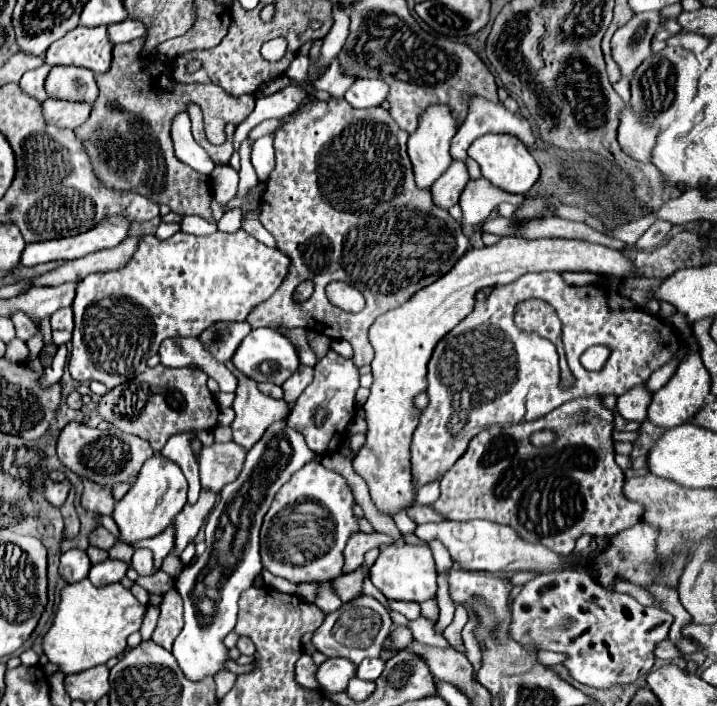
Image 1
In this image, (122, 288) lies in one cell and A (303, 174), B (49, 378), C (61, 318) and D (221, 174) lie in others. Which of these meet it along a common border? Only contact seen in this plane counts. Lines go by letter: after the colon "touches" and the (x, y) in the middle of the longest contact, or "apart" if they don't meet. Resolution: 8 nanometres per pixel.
A: touches (281, 282)
B: touches (68, 354)
C: touches (73, 319)
D: apart

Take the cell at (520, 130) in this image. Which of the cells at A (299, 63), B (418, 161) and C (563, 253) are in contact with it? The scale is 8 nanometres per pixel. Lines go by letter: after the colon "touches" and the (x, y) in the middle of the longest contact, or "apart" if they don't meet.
A: apart
B: touches (450, 145)
C: apart

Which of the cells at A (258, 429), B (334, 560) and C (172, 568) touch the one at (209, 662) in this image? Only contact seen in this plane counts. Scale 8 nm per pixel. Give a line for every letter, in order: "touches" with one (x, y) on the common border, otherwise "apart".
A: touches (265, 430)
B: touches (269, 508)
C: touches (180, 573)

